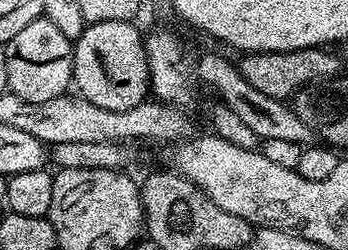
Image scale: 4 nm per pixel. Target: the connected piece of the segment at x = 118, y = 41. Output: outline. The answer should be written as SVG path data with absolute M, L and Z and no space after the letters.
M103 20L86 25L85 31L73 42L73 86L80 97L111 112L135 108L150 97L145 40L142 31L137 31L135 27L133 22L123 20Z

